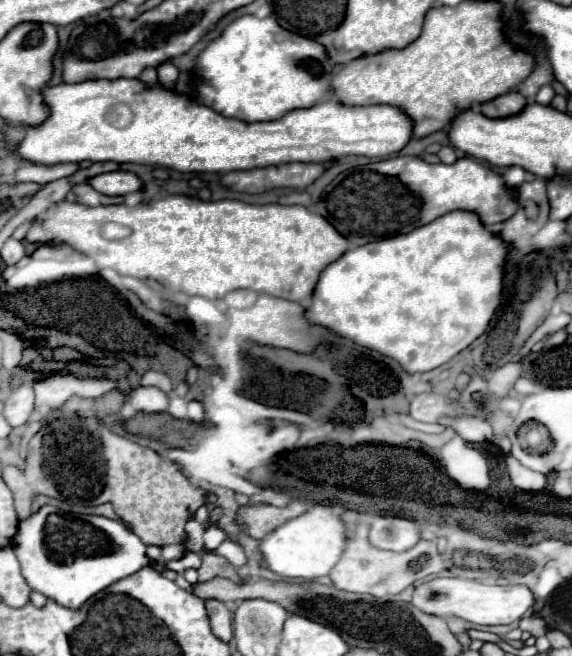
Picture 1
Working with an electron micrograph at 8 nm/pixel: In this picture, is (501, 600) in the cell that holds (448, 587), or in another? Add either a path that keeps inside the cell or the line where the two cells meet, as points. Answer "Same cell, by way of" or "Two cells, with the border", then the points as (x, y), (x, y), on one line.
Same cell, by way of (475, 596)

